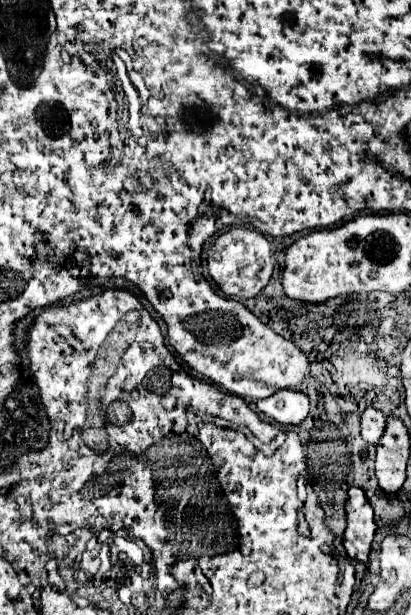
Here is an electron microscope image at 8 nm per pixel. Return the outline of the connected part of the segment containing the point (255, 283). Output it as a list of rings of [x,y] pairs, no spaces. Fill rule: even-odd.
[[[233,228],[225,234],[221,234],[213,246],[207,252],[207,264],[209,274],[221,288],[225,296],[233,298],[253,298],[257,296],[269,282],[273,274],[273,256],[271,256],[271,244],[267,238],[259,232],[247,230],[247,228]]]

